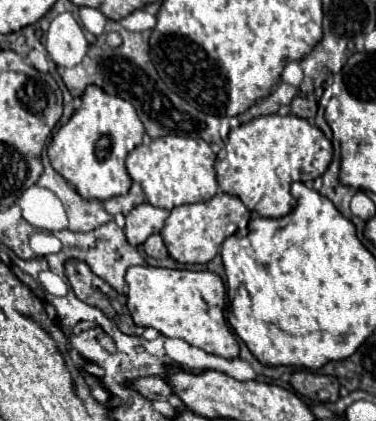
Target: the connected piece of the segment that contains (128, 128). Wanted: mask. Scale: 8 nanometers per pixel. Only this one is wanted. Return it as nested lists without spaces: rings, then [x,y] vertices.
[[[89,87],[81,101],[81,109],[77,109],[69,123],[53,135],[47,147],[49,161],[53,169],[63,175],[65,181],[69,181],[87,201],[105,201],[115,195],[125,195],[133,183],[125,169],[125,159],[137,145],[141,145],[141,137],[145,133],[143,123],[129,101],[109,97],[97,87]]]

